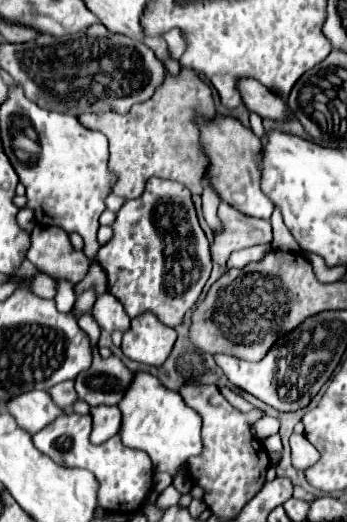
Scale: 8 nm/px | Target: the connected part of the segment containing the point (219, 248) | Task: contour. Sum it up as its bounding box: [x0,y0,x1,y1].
[210,203,272,265]

